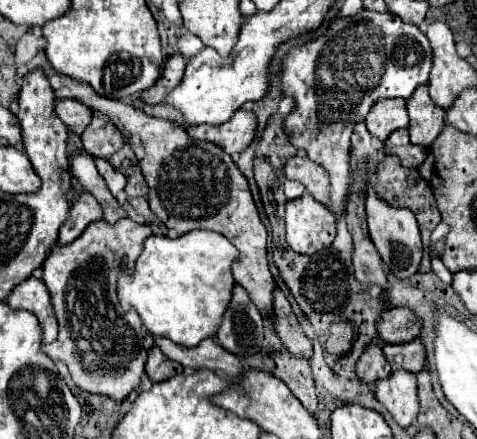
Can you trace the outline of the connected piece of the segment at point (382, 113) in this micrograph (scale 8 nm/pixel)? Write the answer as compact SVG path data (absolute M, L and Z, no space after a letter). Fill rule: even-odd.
M378 99L366 117L366 127L380 141L386 141L386 137L392 131L400 127L408 127L406 101L404 99Z

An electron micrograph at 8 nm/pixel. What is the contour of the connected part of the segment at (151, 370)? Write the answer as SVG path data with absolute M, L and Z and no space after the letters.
M156 345L148 353L148 363L146 363L146 373L152 383L162 383L168 381L174 375L182 373L182 365L168 359Z

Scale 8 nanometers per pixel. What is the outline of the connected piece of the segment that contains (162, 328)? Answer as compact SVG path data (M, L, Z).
M190 231L176 239L150 235L144 241L134 275L120 273L118 295L122 307L136 309L152 335L194 347L202 339L214 337L222 323L234 289L230 267L236 261L238 249L214 231Z

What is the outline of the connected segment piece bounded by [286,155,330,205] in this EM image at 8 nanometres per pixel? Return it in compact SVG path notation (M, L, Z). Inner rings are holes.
M298 155L286 163L286 177L300 181L306 187L306 191L322 205L330 203L330 181L322 165L316 165L308 157Z

